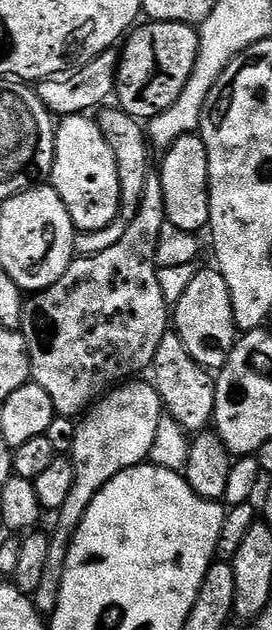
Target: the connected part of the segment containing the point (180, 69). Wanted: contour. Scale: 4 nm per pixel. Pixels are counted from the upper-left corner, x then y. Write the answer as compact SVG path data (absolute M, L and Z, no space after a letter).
M143 21L126 36L122 47L123 51L118 52L119 68L115 70L113 92L114 98L119 98L119 110L140 121L165 113L165 109L181 97L181 89L185 89L185 81L189 81L189 73L196 64L198 30L190 23Z

